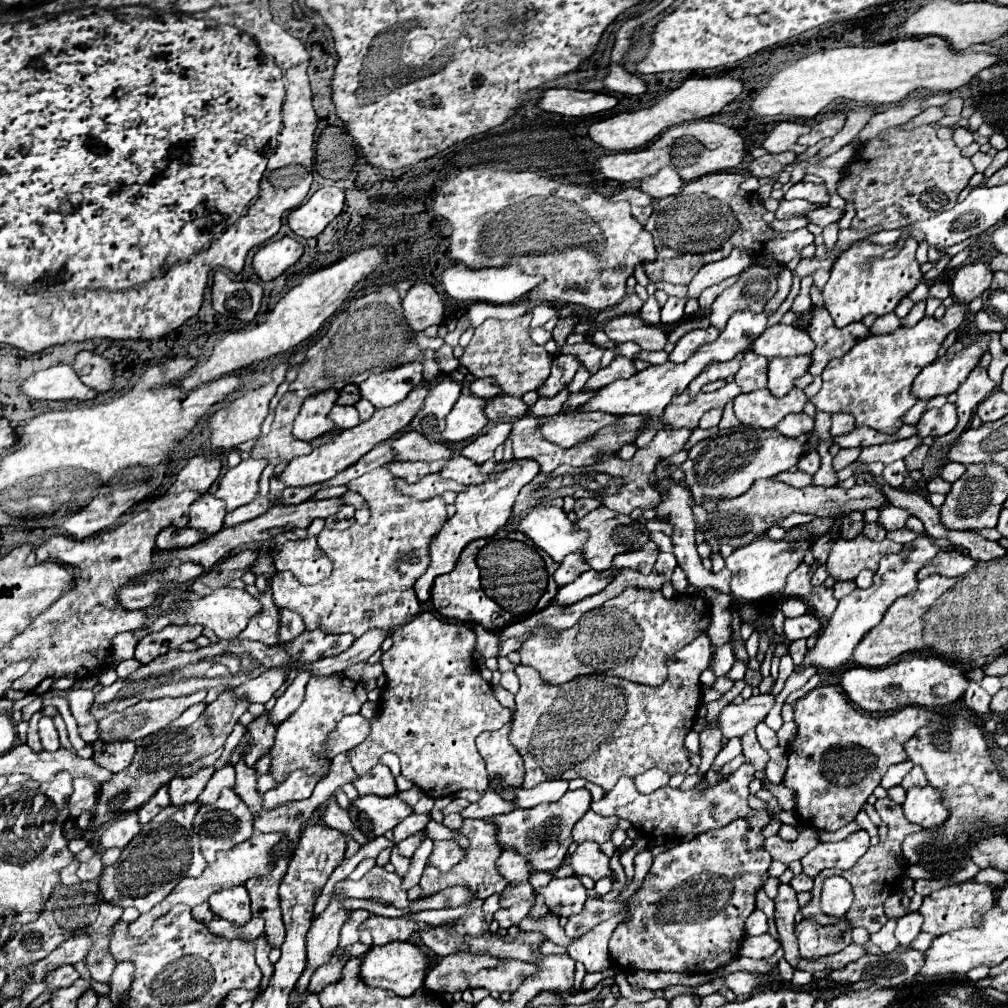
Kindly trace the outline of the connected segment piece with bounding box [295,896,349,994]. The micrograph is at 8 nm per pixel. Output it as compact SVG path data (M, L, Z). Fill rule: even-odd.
M333 896L327 910L311 924L311 930L307 934L307 968L295 986L295 990L299 994L307 992L307 986L309 986L313 972L319 966L327 964L327 960L331 960L333 952L337 950L341 926L349 916L349 912L339 908L341 900L343 900L343 896Z

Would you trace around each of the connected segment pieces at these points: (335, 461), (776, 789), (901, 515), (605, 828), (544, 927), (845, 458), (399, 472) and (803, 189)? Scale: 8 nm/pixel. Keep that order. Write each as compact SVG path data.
M421 384L417 386L415 390L409 392L409 396L399 402L399 404L393 404L393 406L387 406L387 408L381 408L377 410L367 422L361 422L359 426L355 428L349 428L349 430L343 430L339 434L335 434L333 442L327 442L319 448L315 448L311 454L307 456L299 456L299 458L293 458L289 462L289 466L285 468L285 472L279 476L279 480L287 486L311 486L311 484L317 484L317 482L323 482L323 480L329 480L333 478L337 472L353 466L361 456L365 456L373 446L385 442L385 440L391 440L395 438L399 432L403 432L409 422L413 420L413 416L423 408L425 404L425 398L427 398L427 392L429 392L429 386L427 384Z
M763 782L763 788L767 788L767 790L779 800L779 806L781 806L783 810L793 810L793 808L795 808L795 796L793 796L793 792L791 792L789 788L785 788L783 784L775 786L775 784L771 784L771 782Z
M887 506L887 508L883 508L883 510L879 512L877 524L883 526L883 528L889 532L889 530L899 530L899 528L903 528L903 524L905 524L907 518L909 518L909 514L907 514L905 510L895 508L895 506Z
M587 812L575 826L573 826L573 840L577 844L593 840L593 842L607 842L617 828L619 818L617 816L599 816L595 812Z
M549 914L549 916L547 916L545 920L541 920L541 922L531 922L529 918L525 918L525 920L521 920L517 926L519 926L521 930L541 932L541 934L545 934L551 942L555 942L555 944L559 944L559 946L569 946L569 944L573 942L571 938L565 936L563 928L559 926L559 918L557 918L555 914Z
M841 448L839 454L833 458L833 470L839 472L841 468L853 464L859 458L859 452L861 452L861 448Z
M437 460L437 462L407 462L407 464L387 464L387 468L391 470L391 474L395 478L403 478L403 480L421 480L427 474L435 474L445 466L445 460Z
M805 182L803 186L791 186L787 190L787 196L785 198L805 198L809 202L819 202L819 204L827 204L829 202L829 194L825 190L825 186L815 186L811 182Z

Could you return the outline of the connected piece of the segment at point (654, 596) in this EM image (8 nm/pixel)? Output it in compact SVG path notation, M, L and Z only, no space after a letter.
M625 588L619 596L607 600L603 606L583 614L579 622L549 638L535 632L523 642L519 650L521 662L541 672L549 684L563 684L587 674L607 674L625 678L645 686L663 684L667 678L665 660L695 636L707 632L711 624L711 606L699 594L679 594L671 600L663 598L659 590Z

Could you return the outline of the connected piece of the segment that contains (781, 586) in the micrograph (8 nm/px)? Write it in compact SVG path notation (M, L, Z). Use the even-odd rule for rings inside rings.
M761 536L753 540L753 544L737 548L729 558L725 558L727 568L733 574L731 580L731 594L735 598L753 602L771 594L779 594L785 590L787 576L803 562L805 552L811 548L811 540L803 540L803 544L787 544L787 540L771 540L767 536Z

